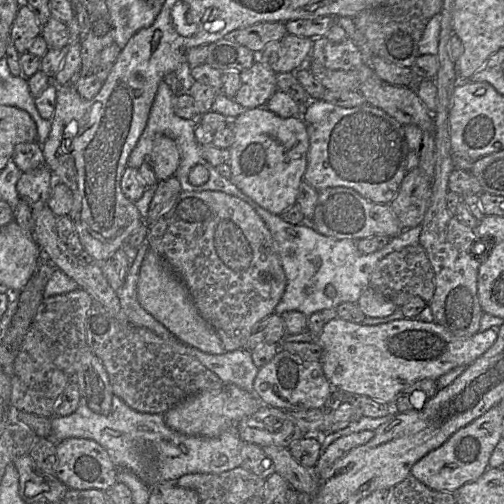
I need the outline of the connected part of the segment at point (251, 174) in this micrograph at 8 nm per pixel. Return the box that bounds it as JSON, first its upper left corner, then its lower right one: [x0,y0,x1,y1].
[230,106,309,215]

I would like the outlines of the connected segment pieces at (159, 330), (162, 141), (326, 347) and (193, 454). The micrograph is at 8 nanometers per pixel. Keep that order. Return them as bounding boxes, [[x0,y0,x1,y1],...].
[[115,242,178,341],[149,134,180,181],[315,317,498,404],[50,395,244,487]]

